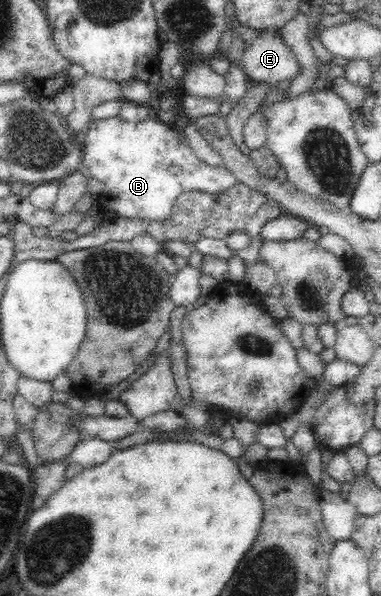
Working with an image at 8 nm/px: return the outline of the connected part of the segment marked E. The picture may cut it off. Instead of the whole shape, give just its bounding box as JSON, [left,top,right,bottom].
[242,29,300,84]

